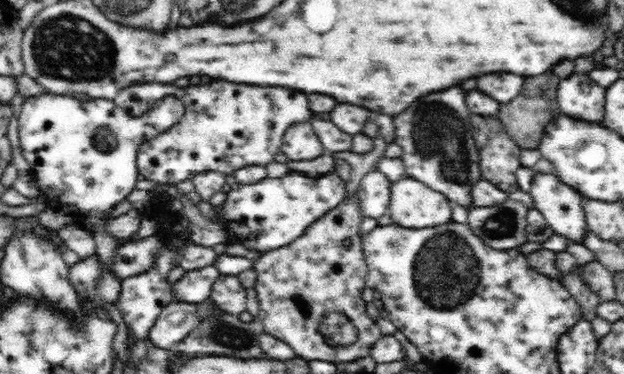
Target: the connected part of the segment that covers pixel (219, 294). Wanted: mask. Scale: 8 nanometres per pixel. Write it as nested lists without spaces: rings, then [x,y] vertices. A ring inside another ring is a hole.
[[[220,275],[214,282],[211,299],[225,312],[238,316],[247,311],[247,288],[240,283],[238,276]]]

